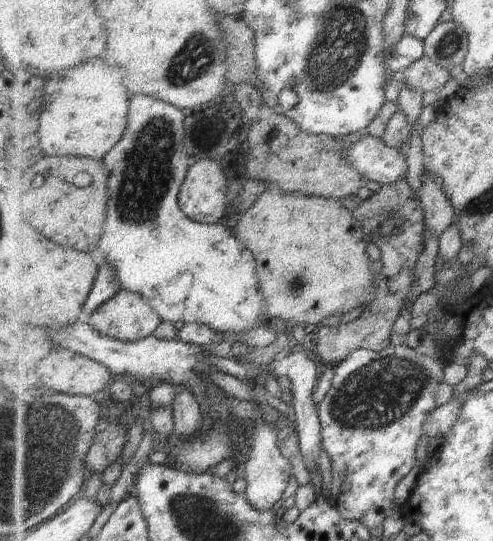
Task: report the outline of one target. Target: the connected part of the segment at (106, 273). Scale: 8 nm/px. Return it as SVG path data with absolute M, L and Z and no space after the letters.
M100 260L96 282L92 293L88 295L88 301L85 302L84 311L88 314L93 313L122 288L122 281L120 275L117 275L117 270L109 262Z

